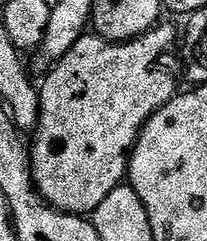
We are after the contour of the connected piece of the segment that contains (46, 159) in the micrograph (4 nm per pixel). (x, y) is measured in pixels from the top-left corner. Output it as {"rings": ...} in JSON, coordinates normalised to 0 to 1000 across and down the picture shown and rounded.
{"rings":[[[763,95],[691,149],[633,170],[512,170],[498,154],[415,145],[372,166],[362,195],[251,274],[217,357],[193,357],[198,490],[150,568],[140,672],[159,697],[159,755],[217,846],[324,884],[444,892],[478,842],[609,747],[623,660],[643,618],[744,469],[783,452],[865,382],[816,303],[792,303],[758,266],[850,162],[855,137],[802,95]]]}

